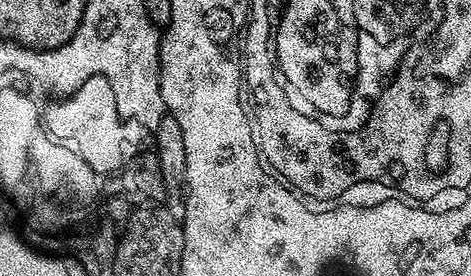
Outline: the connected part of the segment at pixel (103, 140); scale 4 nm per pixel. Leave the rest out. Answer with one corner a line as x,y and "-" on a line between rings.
95,75
83,83
81,89
75,91
71,96
52,103
55,104
49,108
45,107
42,112
42,123
50,137
71,146
98,175
118,172
122,168
127,159
123,127
125,125
117,109
116,93
113,92
113,87
109,85
107,78

